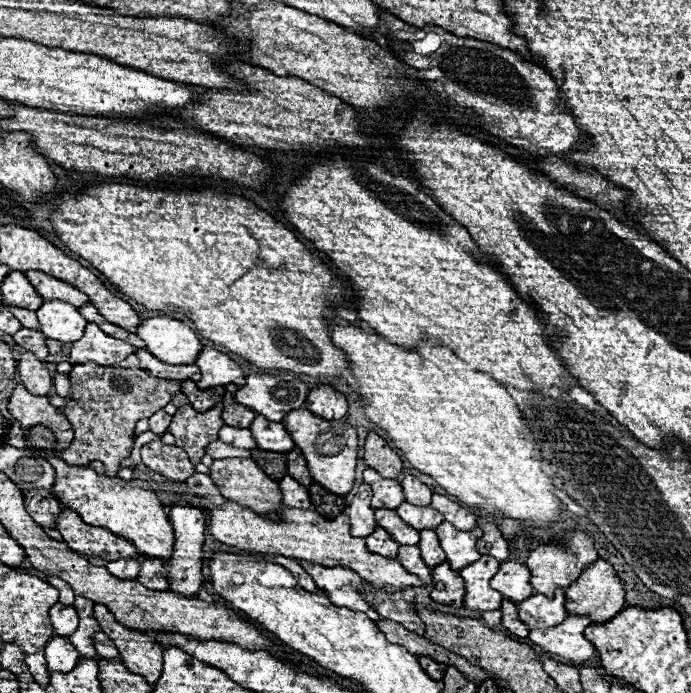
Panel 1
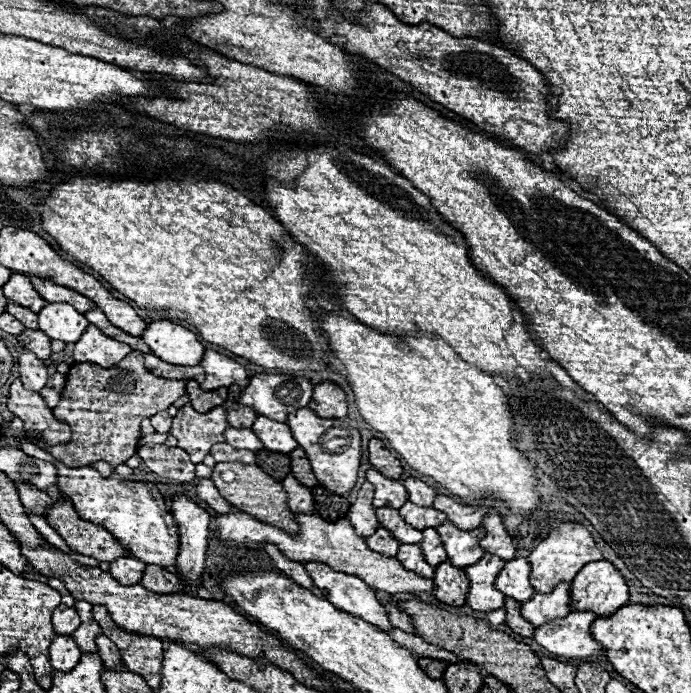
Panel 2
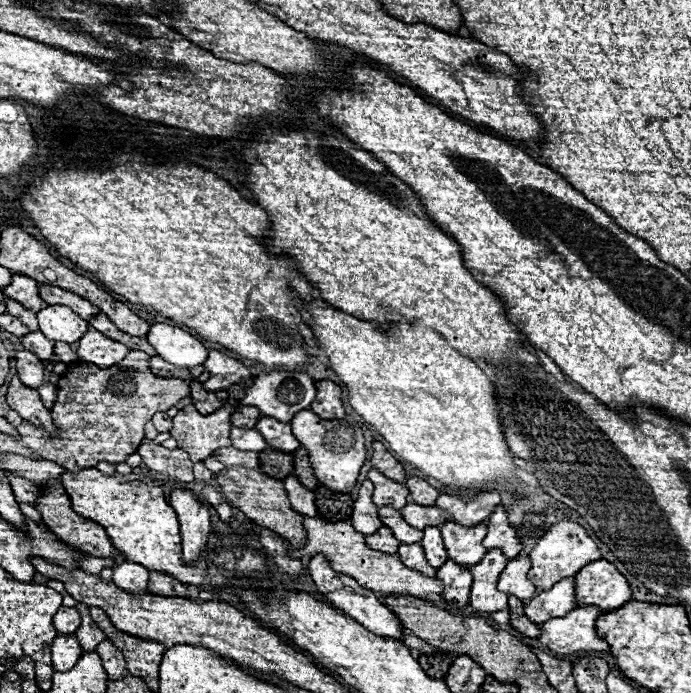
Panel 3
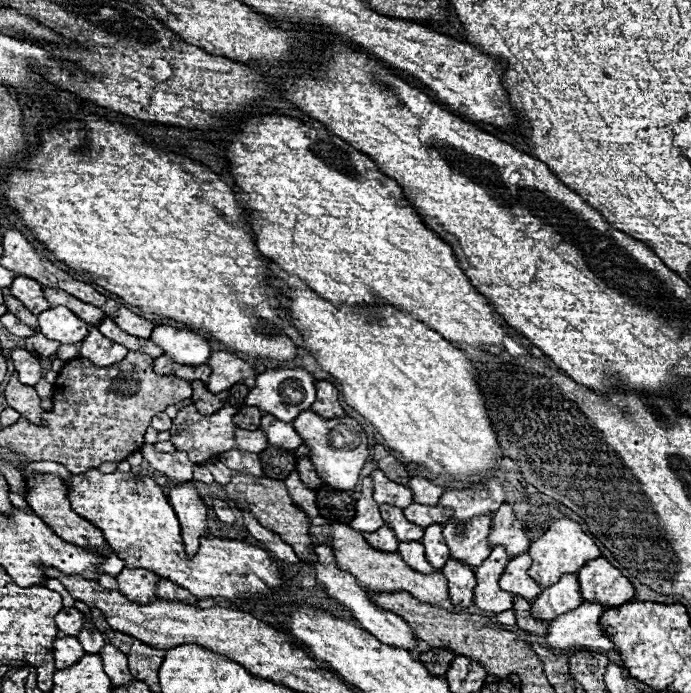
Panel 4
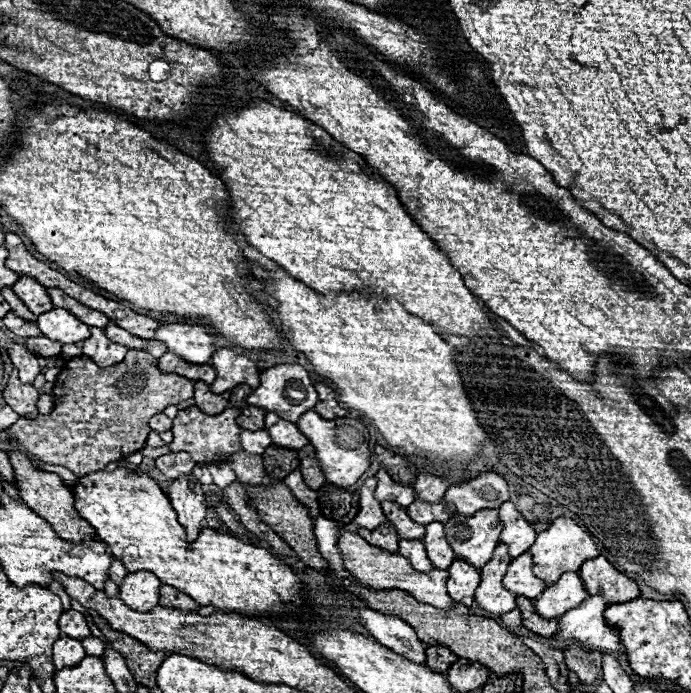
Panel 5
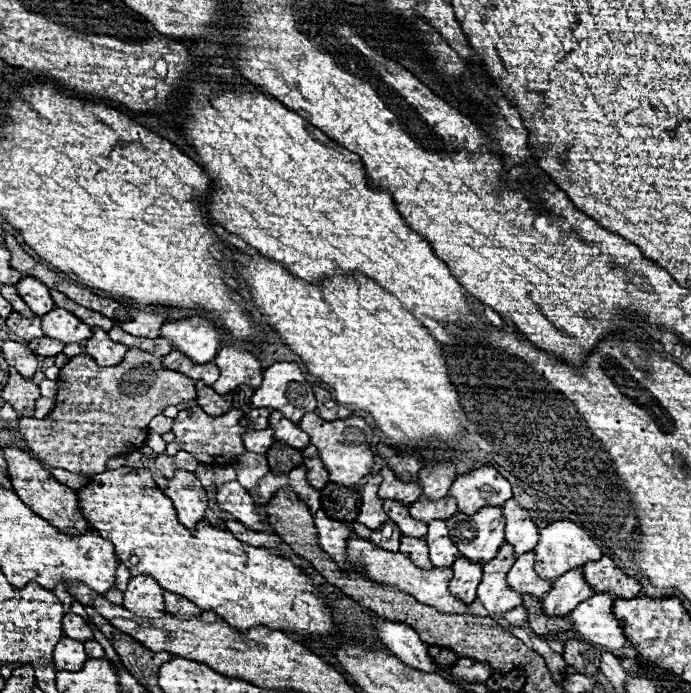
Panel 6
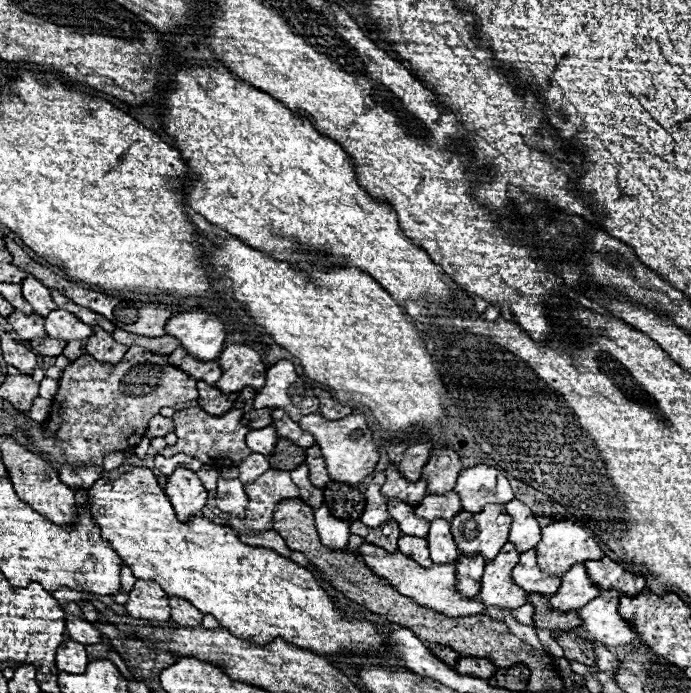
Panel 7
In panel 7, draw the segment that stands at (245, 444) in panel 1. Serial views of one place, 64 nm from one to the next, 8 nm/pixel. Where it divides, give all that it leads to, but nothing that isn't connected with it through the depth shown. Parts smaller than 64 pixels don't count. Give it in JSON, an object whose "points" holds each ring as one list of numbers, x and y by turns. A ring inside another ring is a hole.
{"points":[[266,426,262,430,250,430,246,434,248,448,252,452,264,454,264,456,270,456,272,454,272,448,276,446,276,440,278,440,278,434,276,434,276,428,274,426]]}

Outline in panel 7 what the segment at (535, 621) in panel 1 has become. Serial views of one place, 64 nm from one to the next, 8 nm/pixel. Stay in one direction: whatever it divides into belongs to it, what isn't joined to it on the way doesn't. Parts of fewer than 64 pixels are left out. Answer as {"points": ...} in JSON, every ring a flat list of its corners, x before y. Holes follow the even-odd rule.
{"points":[[576,564,562,576,562,586,550,596,550,606,562,612,582,608,588,600,596,598,602,590,586,576,584,564]]}

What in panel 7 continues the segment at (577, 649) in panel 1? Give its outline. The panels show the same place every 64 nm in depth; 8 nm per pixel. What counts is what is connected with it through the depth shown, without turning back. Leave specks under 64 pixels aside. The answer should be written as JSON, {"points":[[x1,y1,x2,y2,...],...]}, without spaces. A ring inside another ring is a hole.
{"points":[[602,590,600,596,578,610,584,620,582,628,604,646,624,646,636,638,636,632,618,614,618,600,620,594,616,590]]}

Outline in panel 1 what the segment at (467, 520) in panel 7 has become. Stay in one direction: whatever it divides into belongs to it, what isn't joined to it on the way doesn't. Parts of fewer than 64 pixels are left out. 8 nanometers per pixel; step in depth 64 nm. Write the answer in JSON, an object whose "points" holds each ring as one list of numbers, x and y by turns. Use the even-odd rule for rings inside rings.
{"points":[[446,520,436,528,436,534,440,538,440,544,446,552,446,560,454,570,460,570,472,562,476,562,482,554,476,550,476,540,480,540,482,532,480,528,474,530,456,530]]}

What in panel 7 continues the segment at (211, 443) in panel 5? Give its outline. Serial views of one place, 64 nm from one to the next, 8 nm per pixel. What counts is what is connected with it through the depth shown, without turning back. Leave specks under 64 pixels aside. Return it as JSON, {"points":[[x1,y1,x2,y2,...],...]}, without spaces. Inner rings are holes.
{"points":[[200,406,194,408,186,408,186,410,178,410,172,416,174,424,176,424,176,434,178,434,178,442,174,446,166,446,164,450,160,450,162,456,170,458,178,452,190,454,202,462,212,462,212,464,224,464,224,466,238,466,246,460,246,456,250,456,252,452,248,452,244,440,246,434,250,432,248,426,244,426,242,420,242,410,230,410,222,416,212,416,206,414]]}

